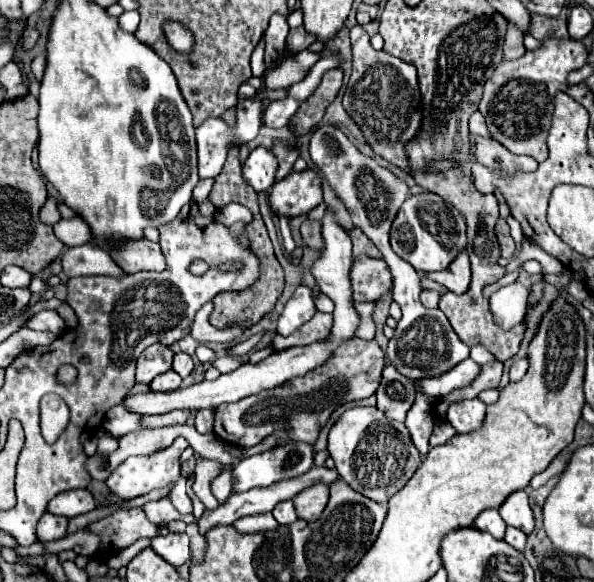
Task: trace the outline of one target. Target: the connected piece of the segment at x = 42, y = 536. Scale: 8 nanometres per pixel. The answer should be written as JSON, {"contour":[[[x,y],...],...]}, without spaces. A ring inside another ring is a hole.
{"contour":[[[45,513],[37,523],[37,539],[41,543],[63,539],[67,535],[67,527],[69,527],[69,519],[67,517]]]}

